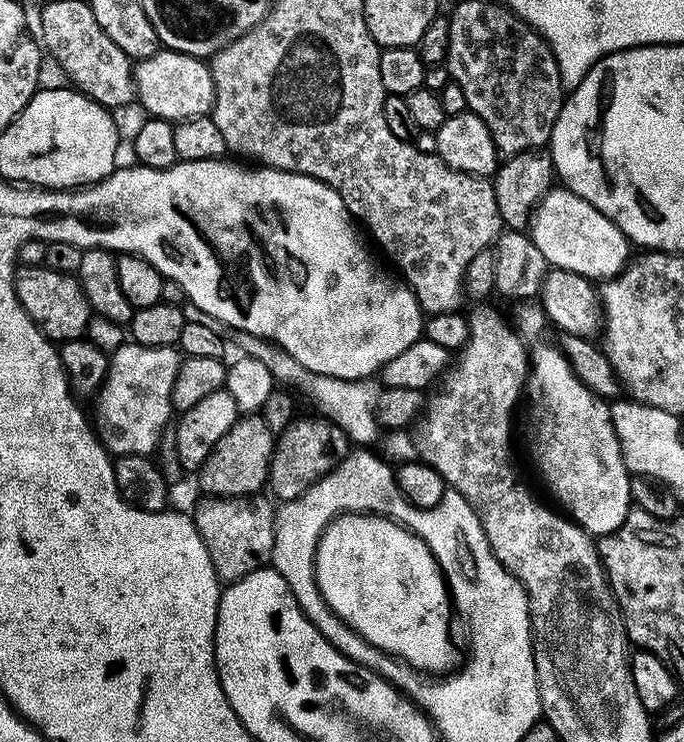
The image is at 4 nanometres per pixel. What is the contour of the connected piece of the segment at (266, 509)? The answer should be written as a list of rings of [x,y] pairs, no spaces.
[[[253,494],[204,498],[204,501],[197,506],[196,512],[194,511],[196,529],[221,581],[241,580],[252,571],[258,571],[269,563],[274,546],[275,520],[273,501],[265,496]]]

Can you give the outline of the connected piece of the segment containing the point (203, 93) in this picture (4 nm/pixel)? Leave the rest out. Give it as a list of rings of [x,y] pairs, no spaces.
[[[161,50],[150,58],[135,61],[134,96],[149,117],[158,120],[193,120],[195,116],[207,116],[212,110],[214,86],[211,67],[199,56],[187,56],[185,52]]]

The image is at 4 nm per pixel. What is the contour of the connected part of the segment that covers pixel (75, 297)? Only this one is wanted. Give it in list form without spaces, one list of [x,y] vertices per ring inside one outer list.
[[[47,266],[17,267],[14,272],[16,297],[26,314],[52,342],[81,339],[88,331],[88,320],[94,314],[86,294],[75,275]]]

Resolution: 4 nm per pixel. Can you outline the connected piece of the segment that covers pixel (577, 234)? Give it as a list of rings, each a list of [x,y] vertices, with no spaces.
[[[552,186],[540,199],[530,216],[530,235],[534,246],[542,250],[552,268],[561,268],[584,276],[593,282],[603,282],[624,271],[629,263],[630,241],[618,230],[606,214],[602,214],[586,198],[566,187]]]

